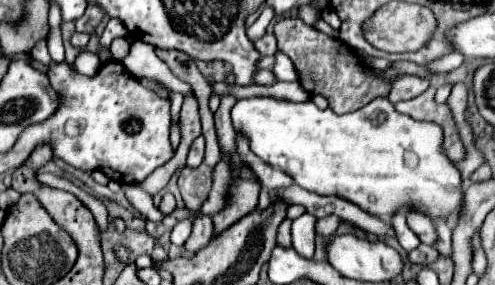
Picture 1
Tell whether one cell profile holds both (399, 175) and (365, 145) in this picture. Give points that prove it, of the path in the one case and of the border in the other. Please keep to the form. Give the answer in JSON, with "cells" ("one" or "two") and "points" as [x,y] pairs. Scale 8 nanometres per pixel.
{"cells":"one","points":[[384,161]]}

